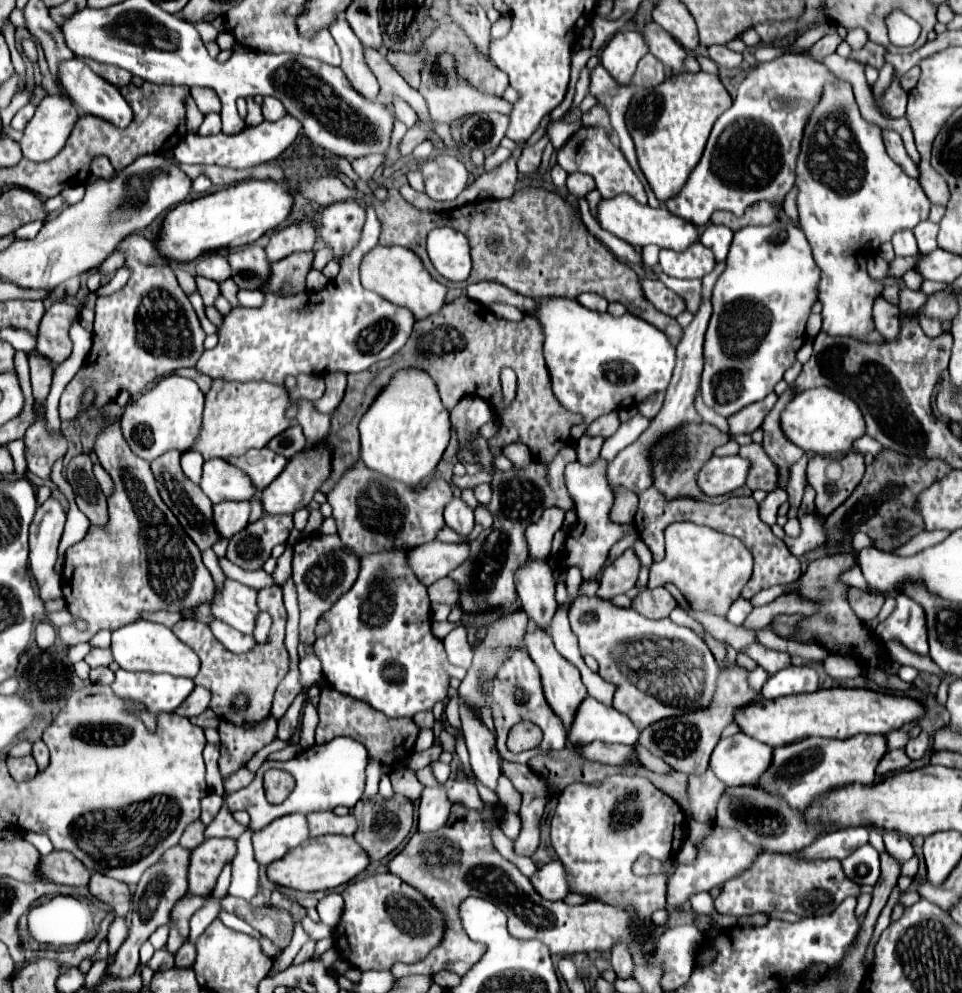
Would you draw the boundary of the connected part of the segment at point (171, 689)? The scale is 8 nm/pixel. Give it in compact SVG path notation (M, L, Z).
M118 670L112 688L124 698L146 704L148 714L144 714L144 720L148 728L154 730L154 714L174 712L174 708L194 690L194 682L188 678L172 678L168 674Z

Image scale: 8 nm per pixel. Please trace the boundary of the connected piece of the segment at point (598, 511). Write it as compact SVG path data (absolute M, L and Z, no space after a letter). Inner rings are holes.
M600 458L592 466L582 466L580 462L572 462L566 466L566 486L576 504L578 520L572 526L572 532L566 538L566 548L560 564L564 568L580 568L582 578L590 580L590 576L598 576L606 564L608 552L612 544L616 544L627 530L634 528L633 523L616 524L610 520L610 510L614 503L614 494L608 490L606 482L606 462Z

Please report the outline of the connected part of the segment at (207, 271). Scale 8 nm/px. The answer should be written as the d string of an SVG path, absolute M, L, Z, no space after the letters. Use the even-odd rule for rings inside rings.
M208 252L208 254L204 254L204 258L200 258L200 262L196 266L196 274L210 278L214 282L224 282L226 278L230 278L232 268L230 268L226 256L222 256L220 252Z

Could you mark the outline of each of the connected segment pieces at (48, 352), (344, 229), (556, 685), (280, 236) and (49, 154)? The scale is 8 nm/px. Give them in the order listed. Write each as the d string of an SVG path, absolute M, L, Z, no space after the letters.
M54 302L40 322L36 350L54 362L64 362L72 354L72 340L68 332L76 316L78 308L74 304Z
M354 200L326 206L326 210L322 212L322 224L318 234L322 242L334 250L336 260L340 260L342 254L348 254L348 250L358 244L364 218L364 206Z
M534 628L534 630L526 630L524 634L524 644L528 648L530 658L534 660L534 664L538 666L540 674L542 674L542 686L544 686L544 694L548 704L552 706L552 710L562 718L564 726L568 728L572 724L572 718L576 714L576 708L580 706L580 702L586 698L586 686L580 680L580 672L574 664L570 664L566 658L562 658L552 642L552 636L544 630L544 628Z
M302 218L300 222L294 222L292 226L284 226L270 236L270 242L266 246L268 260L278 262L280 258L286 258L292 252L312 250L316 238L318 238L316 222L312 218Z
M58 92L58 94L48 94L36 108L36 114L34 118L28 122L26 130L24 130L24 136L20 140L20 146L22 146L22 154L24 158L28 160L34 160L34 162L42 162L42 160L50 160L54 158L54 154L60 152L60 148L64 148L76 120L80 118L78 114L78 108L72 104L72 100L64 94L64 92Z

